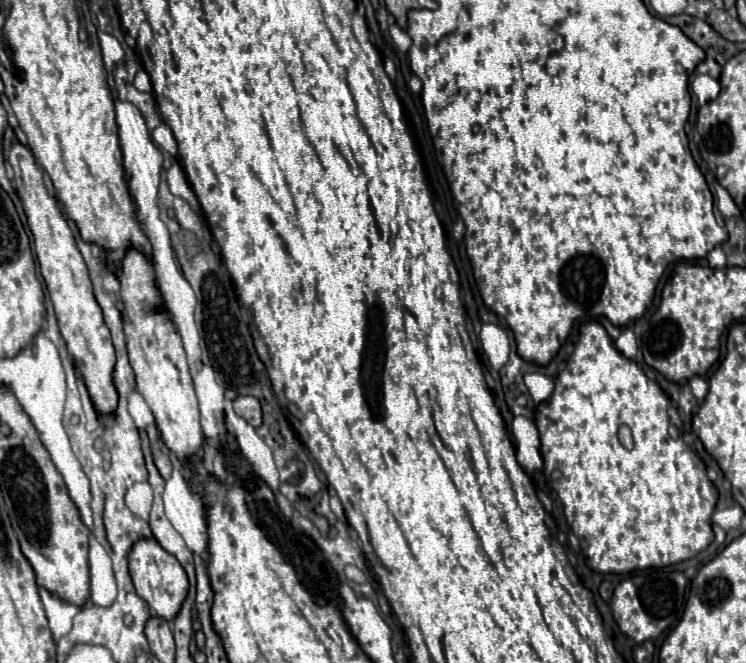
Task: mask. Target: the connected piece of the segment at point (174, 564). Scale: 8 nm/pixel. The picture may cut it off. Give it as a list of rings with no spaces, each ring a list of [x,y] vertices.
[[[150,538],[136,540],[128,554],[128,560],[130,560],[130,576],[134,582],[136,594],[144,602],[148,602],[152,614],[162,616],[166,620],[174,618],[188,592],[188,578],[180,562],[170,552],[166,552],[156,540],[150,540]]]

